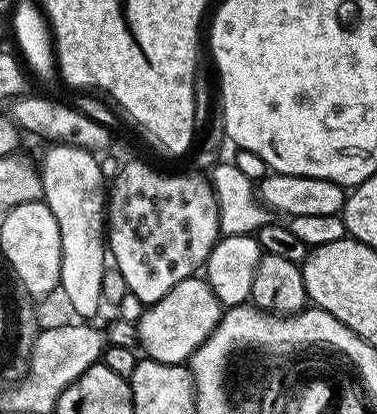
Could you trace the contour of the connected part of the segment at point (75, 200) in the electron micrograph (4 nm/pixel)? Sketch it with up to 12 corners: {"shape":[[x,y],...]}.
{"shape":[[53,144],[41,194],[59,222],[59,290],[93,320],[107,268],[107,176]]}

